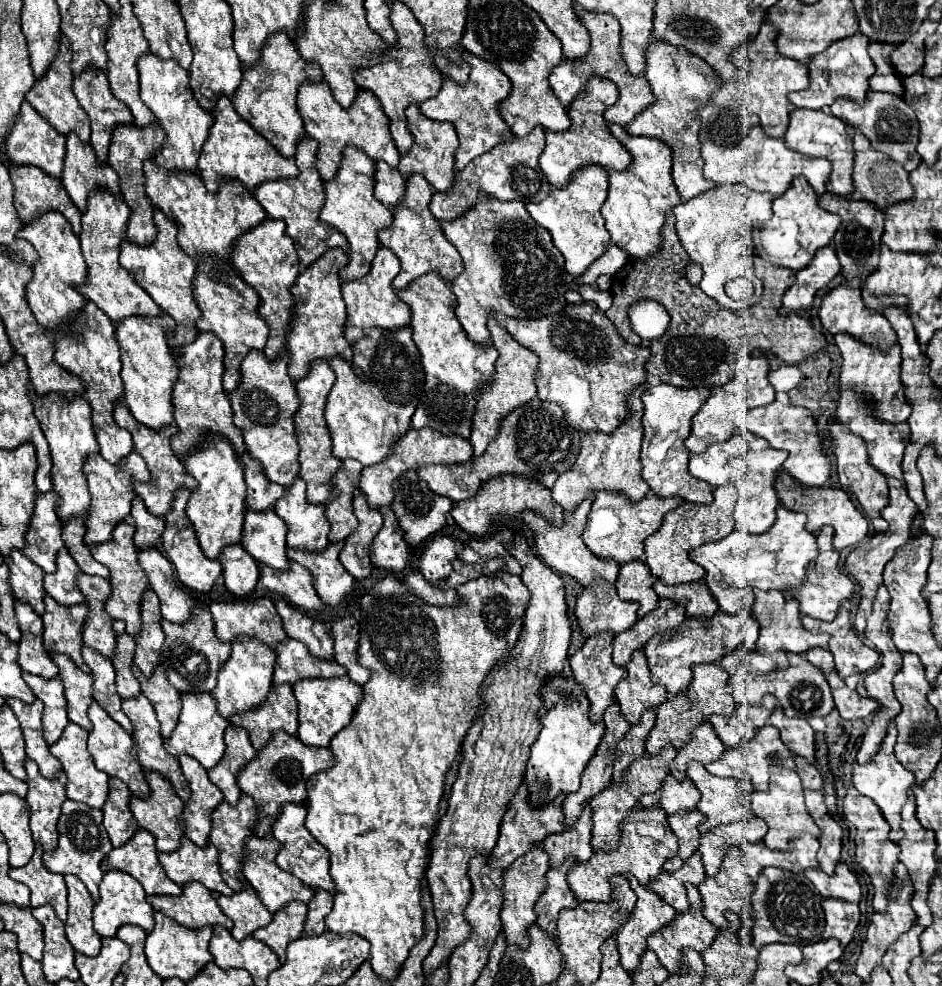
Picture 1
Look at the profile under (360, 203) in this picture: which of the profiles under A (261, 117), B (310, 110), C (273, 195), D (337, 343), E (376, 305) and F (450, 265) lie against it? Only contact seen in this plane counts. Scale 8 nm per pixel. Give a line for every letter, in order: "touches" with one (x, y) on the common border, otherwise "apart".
A: apart
B: touches (343, 156)
C: touches (330, 223)
D: touches (343, 267)
E: touches (369, 268)
F: touches (384, 229)

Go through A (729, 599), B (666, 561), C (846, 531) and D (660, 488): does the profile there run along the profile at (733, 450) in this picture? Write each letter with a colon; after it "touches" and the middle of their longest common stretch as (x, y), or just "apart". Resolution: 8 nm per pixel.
A: touches (758, 533)
B: touches (733, 504)
C: touches (775, 491)
D: touches (696, 477)

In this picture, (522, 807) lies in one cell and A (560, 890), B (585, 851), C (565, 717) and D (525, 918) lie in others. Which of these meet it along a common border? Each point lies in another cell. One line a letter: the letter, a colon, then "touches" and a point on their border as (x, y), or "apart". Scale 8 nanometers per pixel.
A: apart
B: touches (551, 835)
C: touches (534, 805)
D: touches (521, 855)

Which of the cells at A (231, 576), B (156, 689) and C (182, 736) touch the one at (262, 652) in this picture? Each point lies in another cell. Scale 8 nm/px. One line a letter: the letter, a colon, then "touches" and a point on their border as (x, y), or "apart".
A: apart
B: apart
C: touches (217, 708)

